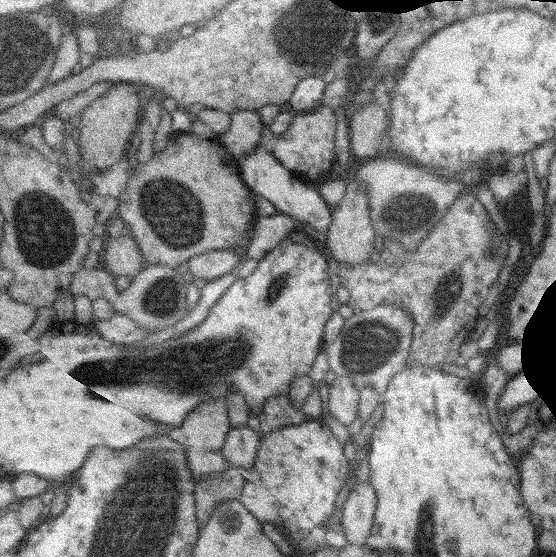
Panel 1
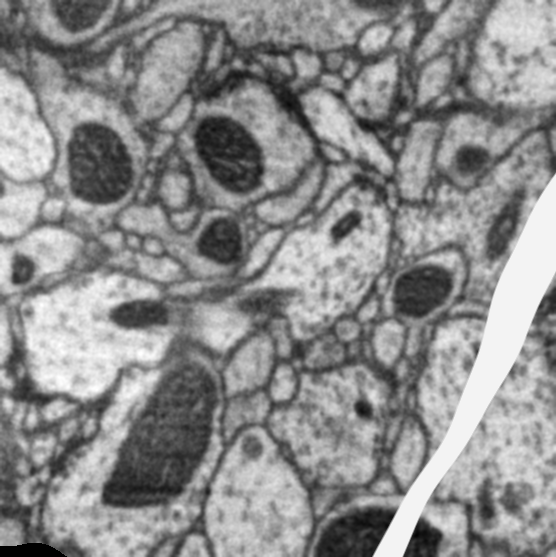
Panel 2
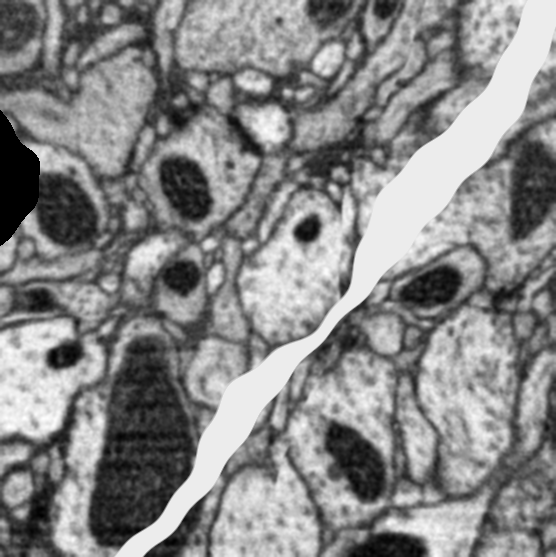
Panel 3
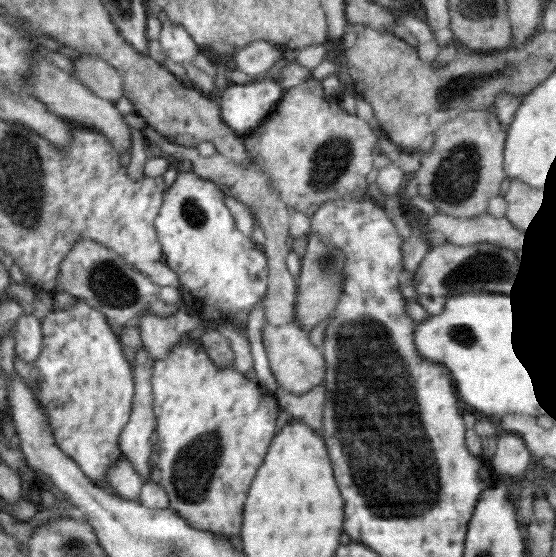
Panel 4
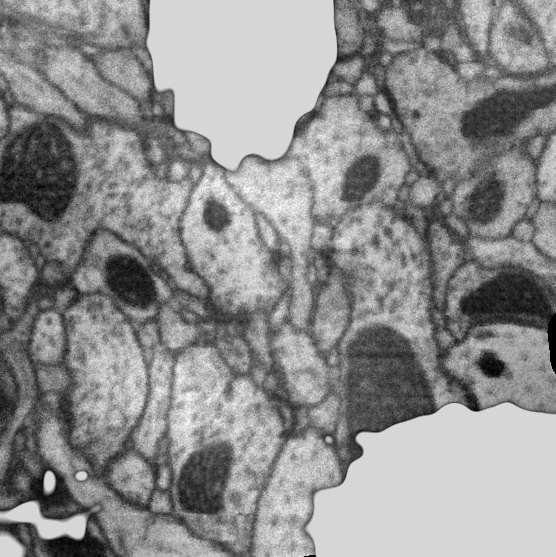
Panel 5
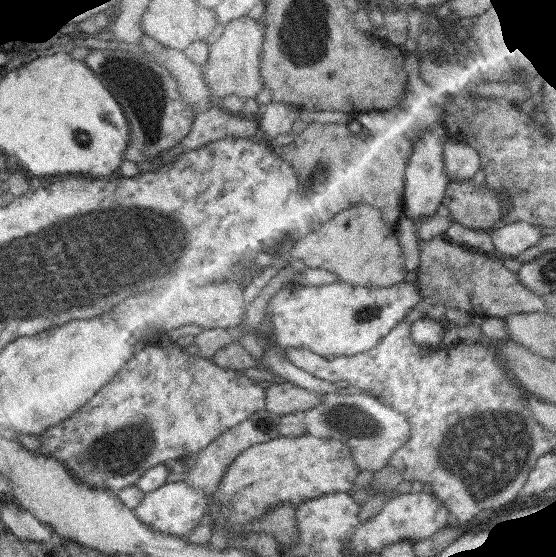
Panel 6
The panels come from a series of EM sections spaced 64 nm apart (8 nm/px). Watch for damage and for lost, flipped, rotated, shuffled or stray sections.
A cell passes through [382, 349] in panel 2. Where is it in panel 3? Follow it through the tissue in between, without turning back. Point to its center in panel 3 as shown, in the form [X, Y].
[384, 334]

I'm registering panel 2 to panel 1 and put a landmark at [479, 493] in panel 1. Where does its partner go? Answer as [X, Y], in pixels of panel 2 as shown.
[544, 456]

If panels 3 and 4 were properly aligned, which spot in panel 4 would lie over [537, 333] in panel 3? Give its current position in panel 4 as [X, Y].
[12, 345]

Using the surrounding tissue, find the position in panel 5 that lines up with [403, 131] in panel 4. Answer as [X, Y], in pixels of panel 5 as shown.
[434, 152]

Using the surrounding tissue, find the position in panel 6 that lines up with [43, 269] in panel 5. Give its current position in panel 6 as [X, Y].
[393, 491]

